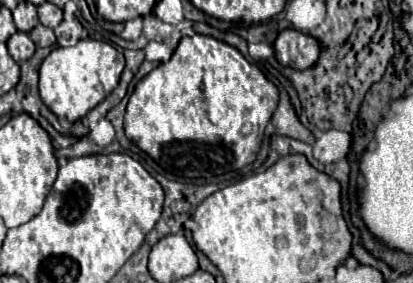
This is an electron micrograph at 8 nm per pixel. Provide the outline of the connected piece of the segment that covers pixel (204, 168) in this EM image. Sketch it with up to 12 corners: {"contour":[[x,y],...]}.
{"contour":[[184,36],[124,132],[172,176],[252,164],[279,90]]}

